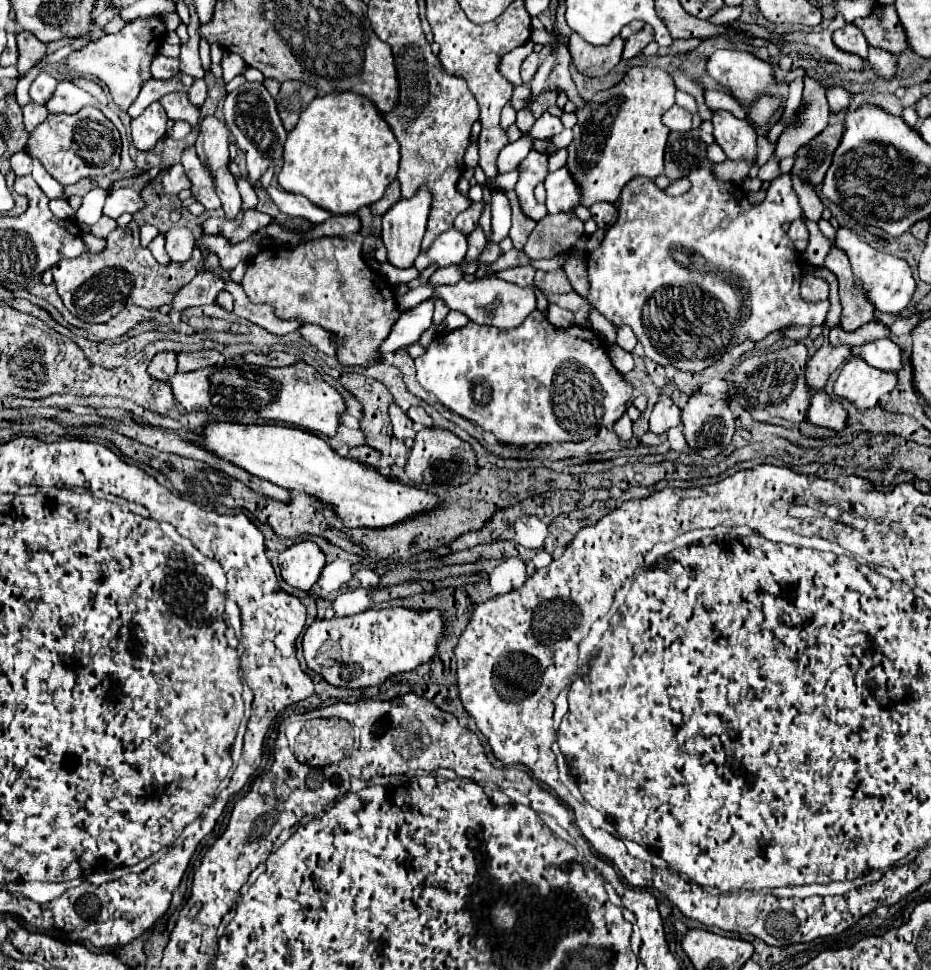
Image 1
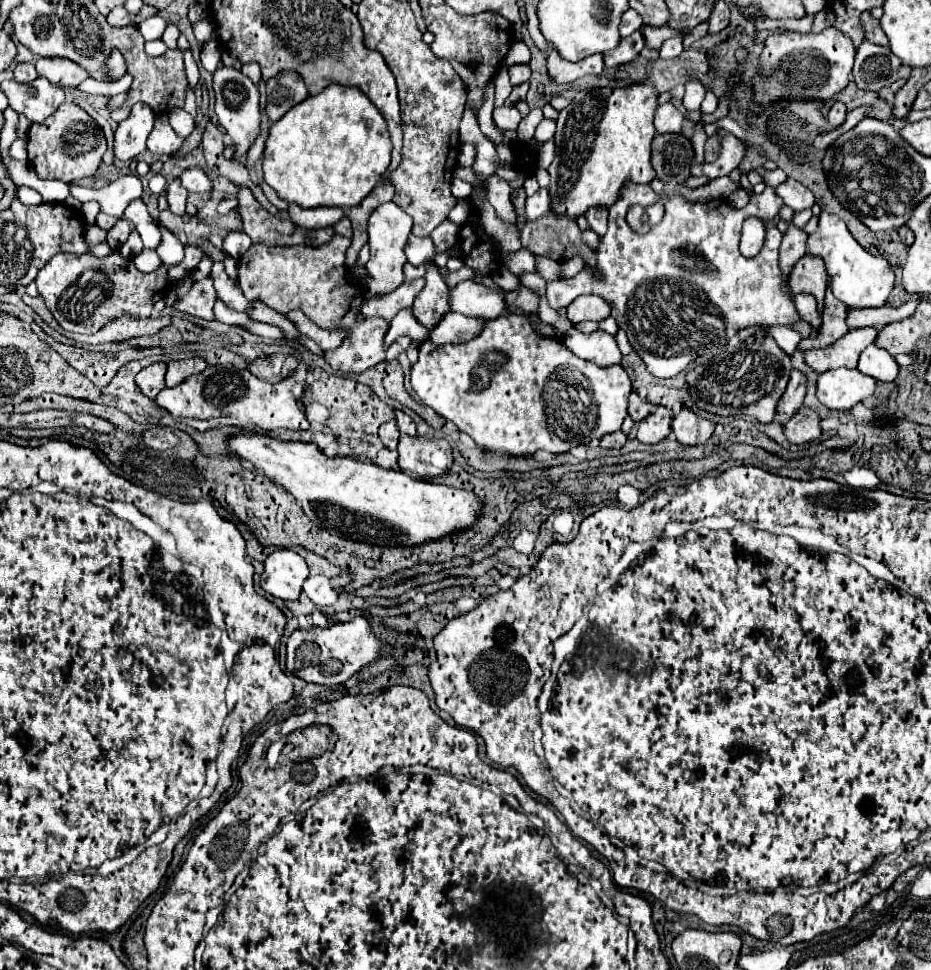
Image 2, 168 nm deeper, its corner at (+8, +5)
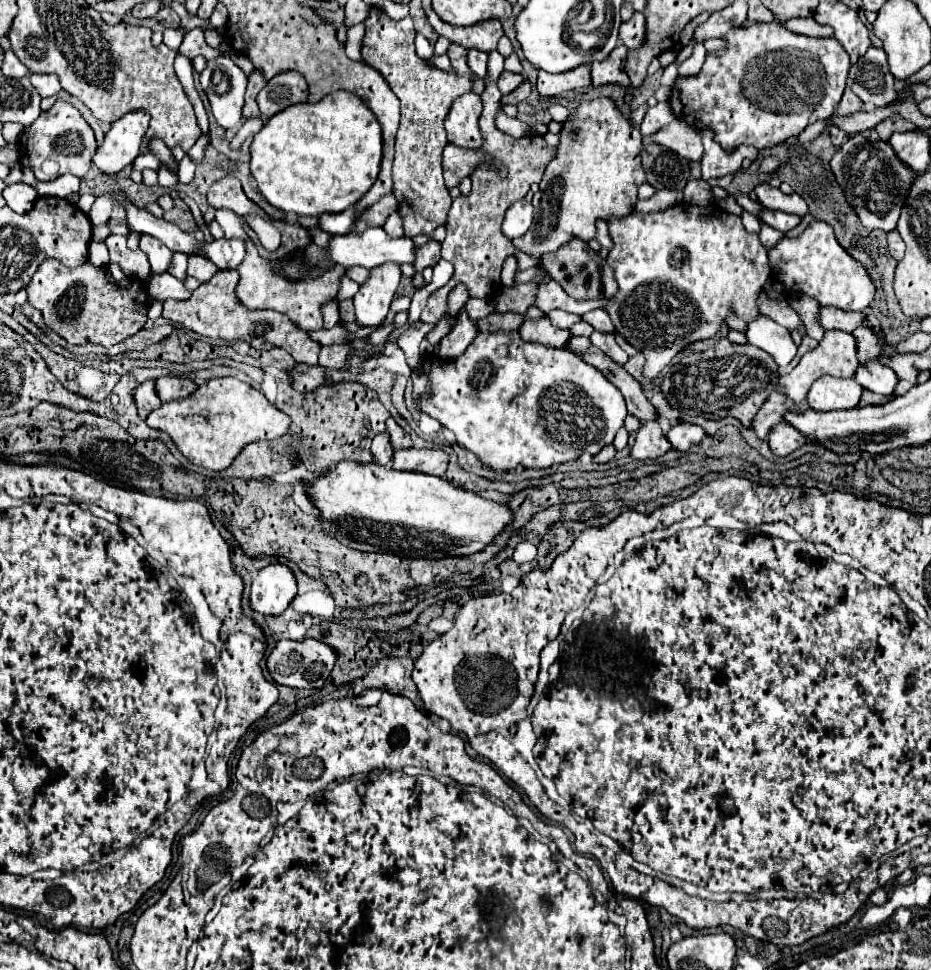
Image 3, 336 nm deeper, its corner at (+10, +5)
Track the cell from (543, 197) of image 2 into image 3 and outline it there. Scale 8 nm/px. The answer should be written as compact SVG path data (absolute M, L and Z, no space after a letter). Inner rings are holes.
M524 199L516 201L514 205L510 205L510 209L508 209L506 215L504 215L502 233L504 233L508 239L522 237L522 235L530 229L532 217L534 217L534 207L532 207L532 203L528 203L528 201L524 201Z

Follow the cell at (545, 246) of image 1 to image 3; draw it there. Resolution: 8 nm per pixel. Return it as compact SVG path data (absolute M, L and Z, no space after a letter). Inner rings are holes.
M574 239L568 245L562 245L556 253L544 255L542 265L544 265L546 273L550 275L550 279L558 281L562 285L562 289L570 297L576 297L576 299L602 299L602 297L610 299L610 297L614 297L614 293L618 289L610 265L602 257L598 257L592 249L588 249L588 245L580 239Z

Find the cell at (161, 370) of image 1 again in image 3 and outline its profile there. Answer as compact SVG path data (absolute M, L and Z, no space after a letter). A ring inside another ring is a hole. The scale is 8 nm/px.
M146 381L142 383L136 393L134 393L134 401L136 401L136 407L138 407L138 415L142 419L146 419L150 415L150 411L158 409L162 405L162 401L158 399L156 395L156 389L154 389L154 381Z

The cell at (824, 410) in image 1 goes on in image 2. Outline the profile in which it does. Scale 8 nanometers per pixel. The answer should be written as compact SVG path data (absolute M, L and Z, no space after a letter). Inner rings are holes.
M802 407L800 411L796 411L792 415L792 419L784 425L784 433L788 437L790 443L806 443L812 439L818 439L822 435L822 427L820 427L820 415L810 409L810 407Z

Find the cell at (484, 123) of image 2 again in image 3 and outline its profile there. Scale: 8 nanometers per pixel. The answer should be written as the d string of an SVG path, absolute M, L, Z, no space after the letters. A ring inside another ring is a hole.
M490 51L488 53L488 73L486 77L492 77L492 81L496 81L498 73L504 71L504 57L498 51Z

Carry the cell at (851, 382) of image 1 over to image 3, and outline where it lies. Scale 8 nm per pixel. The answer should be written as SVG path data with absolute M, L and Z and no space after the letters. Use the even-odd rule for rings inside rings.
M820 377L808 391L808 407L814 411L854 409L860 401L862 387L854 379Z

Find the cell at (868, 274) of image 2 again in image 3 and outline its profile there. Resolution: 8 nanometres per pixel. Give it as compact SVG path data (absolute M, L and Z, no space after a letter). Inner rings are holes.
M812 221L796 239L780 239L768 251L768 259L772 279L782 283L786 295L804 293L820 305L832 305L842 311L866 311L874 299L874 283L866 269L838 245L832 227L824 221Z

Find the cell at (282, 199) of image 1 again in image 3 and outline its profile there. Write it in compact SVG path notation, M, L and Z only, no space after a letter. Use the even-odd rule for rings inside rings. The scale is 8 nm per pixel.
M346 209L346 213L326 213L320 217L320 229L330 235L346 235L352 231L356 219L358 215L354 209Z

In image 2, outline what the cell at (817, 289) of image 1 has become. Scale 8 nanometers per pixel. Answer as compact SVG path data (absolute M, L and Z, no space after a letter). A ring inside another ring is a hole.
M800 293L800 295L794 297L794 301L796 301L796 307L798 307L802 319L808 321L808 323L814 325L814 327L820 327L822 319L820 319L820 315L818 315L818 311L816 311L816 299L814 299L814 295L810 295L810 293Z

